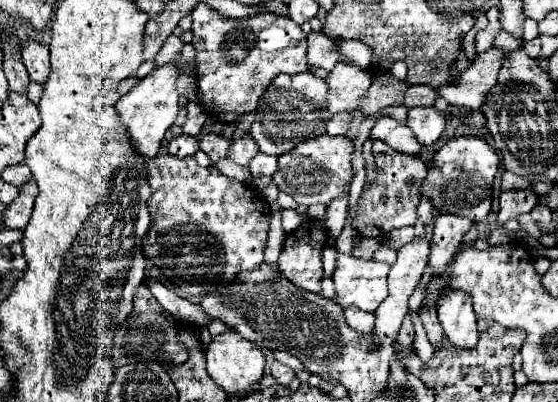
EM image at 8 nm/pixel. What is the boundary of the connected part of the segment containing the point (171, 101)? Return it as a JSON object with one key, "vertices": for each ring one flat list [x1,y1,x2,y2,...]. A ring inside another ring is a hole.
{"vertices":[[168,64,164,68,158,68,150,76,146,76,144,80,140,80,132,92,124,94,116,102,116,112,120,116,120,124,126,130,128,140,138,156,154,158,160,150,160,144,164,140,166,130,174,124,174,120,178,116,180,94,176,90,176,74,178,74,176,64]]}

